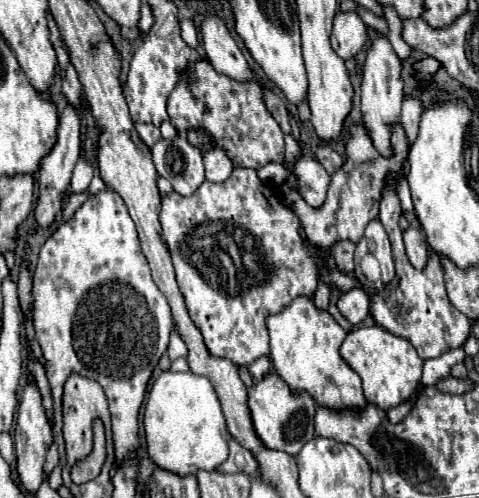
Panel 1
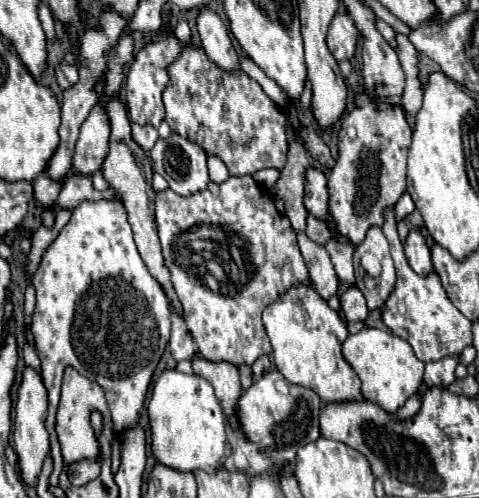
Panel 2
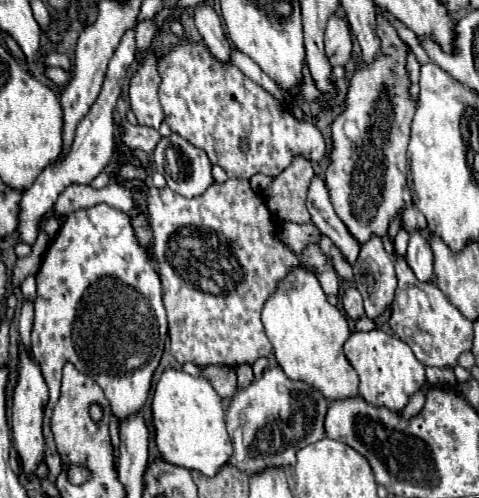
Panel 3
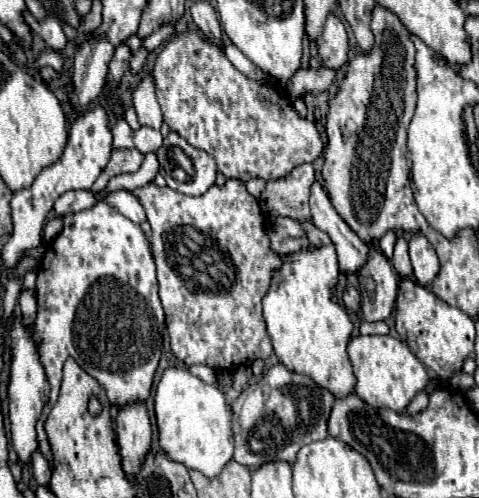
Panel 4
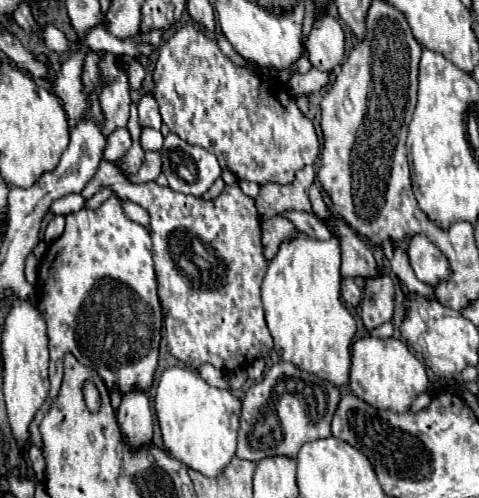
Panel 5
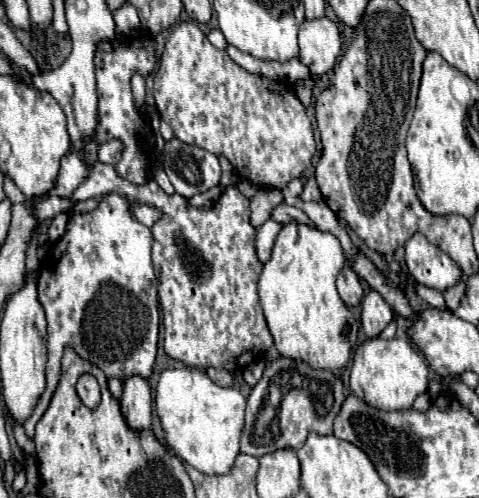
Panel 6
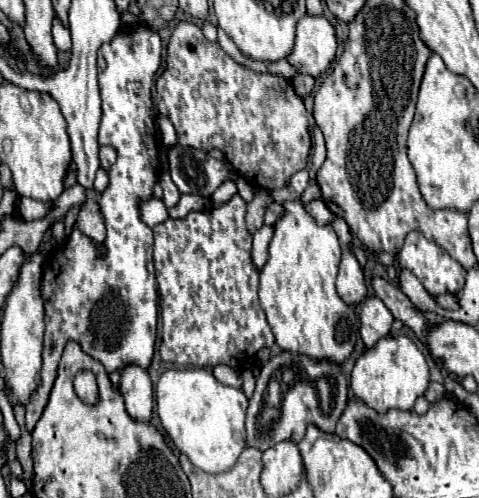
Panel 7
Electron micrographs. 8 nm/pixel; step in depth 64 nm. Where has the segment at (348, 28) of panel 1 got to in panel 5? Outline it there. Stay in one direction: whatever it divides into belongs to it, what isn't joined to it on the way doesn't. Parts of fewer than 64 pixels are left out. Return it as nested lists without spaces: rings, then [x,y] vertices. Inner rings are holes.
[[[328,14],[318,18],[304,40],[304,48],[316,70],[332,72],[344,60],[344,32],[340,22]]]

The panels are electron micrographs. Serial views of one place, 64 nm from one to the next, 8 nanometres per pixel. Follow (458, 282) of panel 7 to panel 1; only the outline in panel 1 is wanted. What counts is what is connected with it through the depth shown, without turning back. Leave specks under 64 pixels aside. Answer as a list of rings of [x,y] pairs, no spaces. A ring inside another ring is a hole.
[[[408,228],[404,232],[404,244],[406,244],[406,254],[410,264],[416,270],[424,270],[428,262],[428,242],[424,240],[422,232],[416,228]]]

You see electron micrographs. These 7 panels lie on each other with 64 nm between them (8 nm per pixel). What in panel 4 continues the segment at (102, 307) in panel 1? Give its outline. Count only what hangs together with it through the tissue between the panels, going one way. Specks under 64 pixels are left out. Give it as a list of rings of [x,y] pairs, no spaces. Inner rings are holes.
[[[96,204],[90,210],[82,210],[78,214],[66,214],[62,234],[52,240],[50,248],[40,260],[36,300],[38,300],[38,316],[34,328],[36,328],[36,338],[40,342],[40,358],[44,360],[46,376],[52,386],[50,400],[40,414],[40,420],[36,422],[36,432],[38,432],[40,452],[48,460],[52,460],[50,444],[44,432],[44,420],[58,398],[60,382],[62,382],[62,366],[68,356],[72,356],[80,366],[84,366],[84,370],[90,376],[94,376],[100,382],[112,404],[120,406],[124,404],[124,400],[146,400],[150,396],[152,378],[158,368],[158,360],[162,352],[164,312],[158,298],[156,268],[146,234],[138,224],[124,218],[110,204]]]

